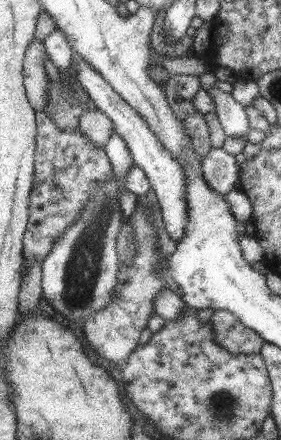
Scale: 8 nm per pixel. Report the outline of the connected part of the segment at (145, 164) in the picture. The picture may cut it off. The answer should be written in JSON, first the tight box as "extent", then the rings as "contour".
{"extent":[72,55,189,244],"contour":[[[72,55],[72,66],[76,69],[76,82],[88,93],[88,97],[96,109],[112,121],[113,129],[120,138],[124,140],[130,158],[136,167],[142,168],[142,171],[148,178],[152,191],[156,195],[160,212],[162,213],[162,222],[164,223],[164,231],[173,242],[178,244],[185,233],[187,222],[189,221],[189,213],[186,207],[186,182],[184,182],[184,172],[178,164],[176,158],[172,158],[172,154],[158,142],[158,138],[154,136],[154,132],[148,128],[148,124],[144,122],[142,116],[124,102],[116,91],[112,90],[112,86],[100,76],[90,64],[86,64],[78,55]]]}

